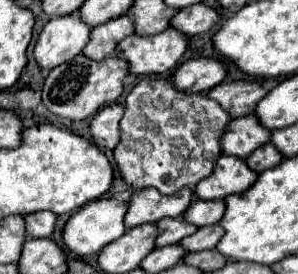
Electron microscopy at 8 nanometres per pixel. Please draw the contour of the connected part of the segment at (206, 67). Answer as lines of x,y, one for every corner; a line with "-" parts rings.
191,58
173,74
173,84
185,92
209,92
227,76
227,66
217,58

